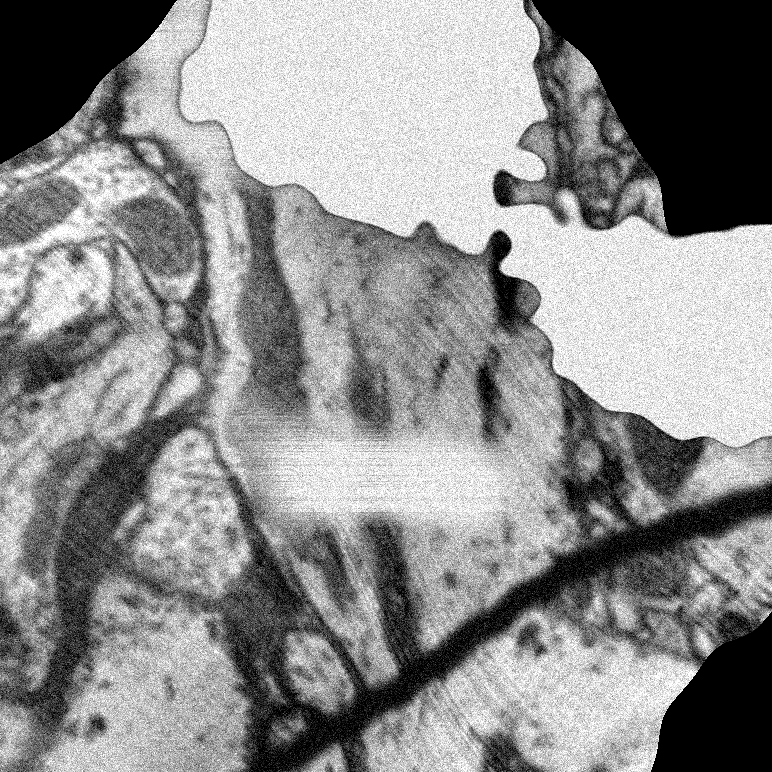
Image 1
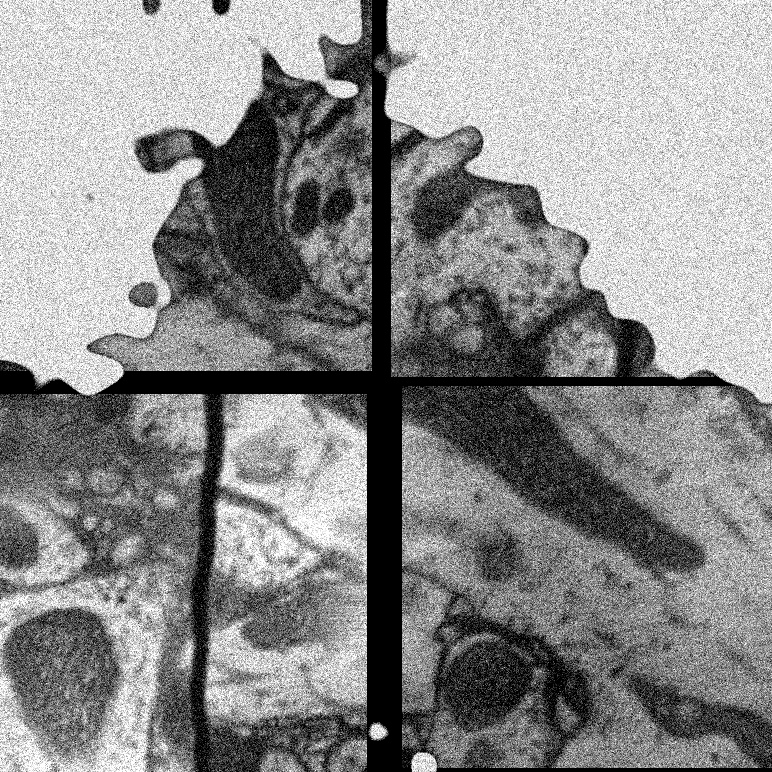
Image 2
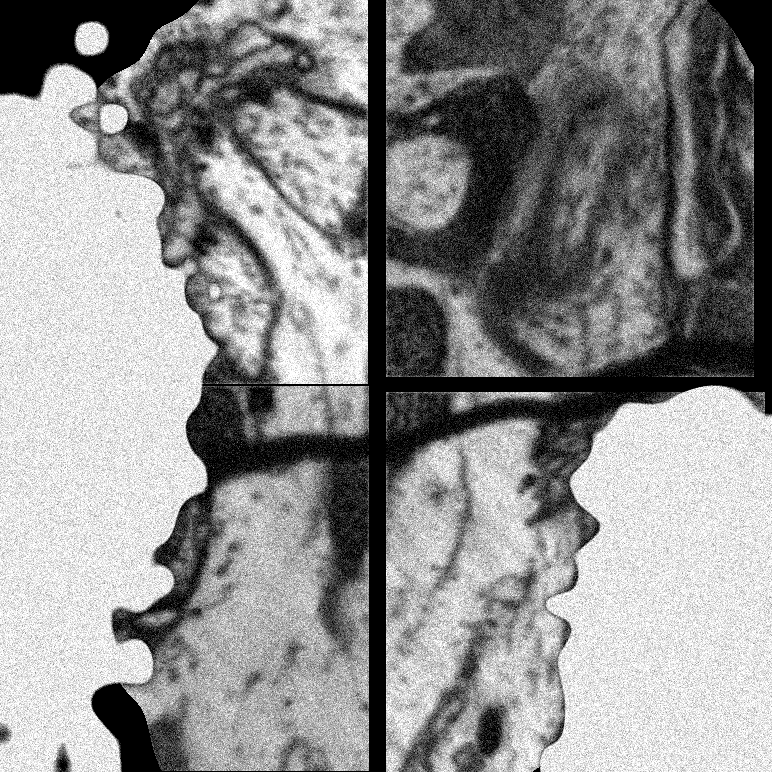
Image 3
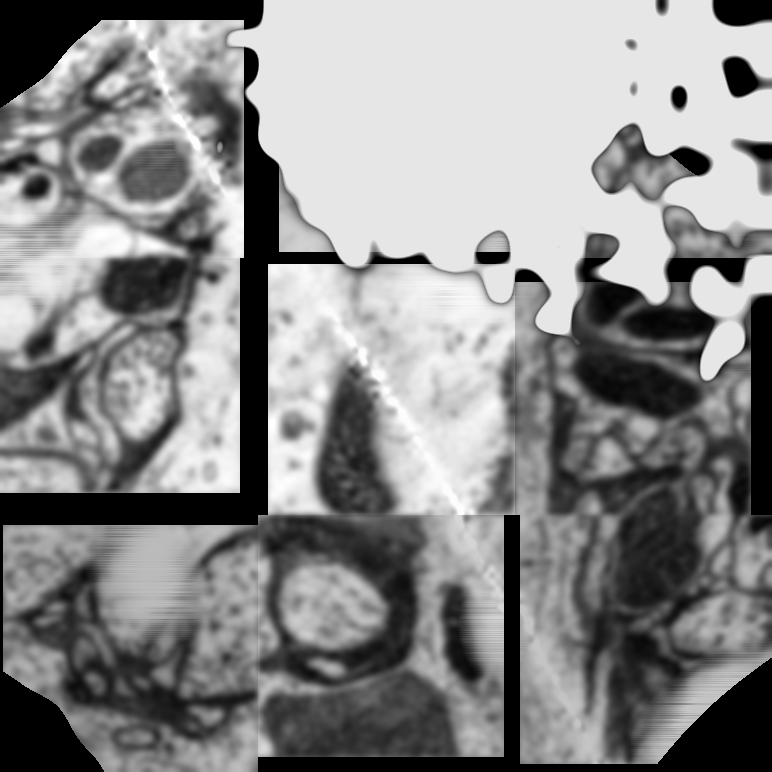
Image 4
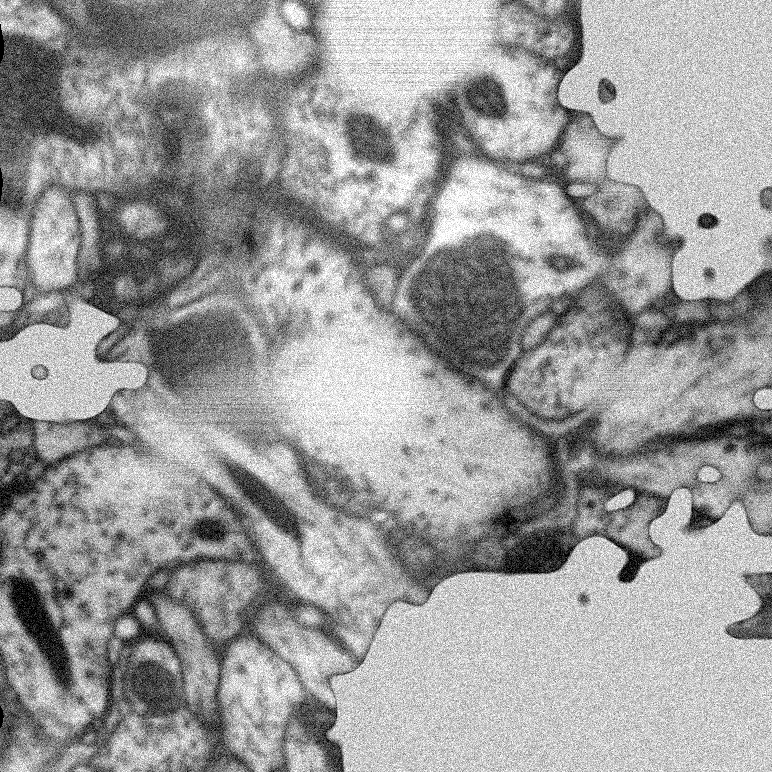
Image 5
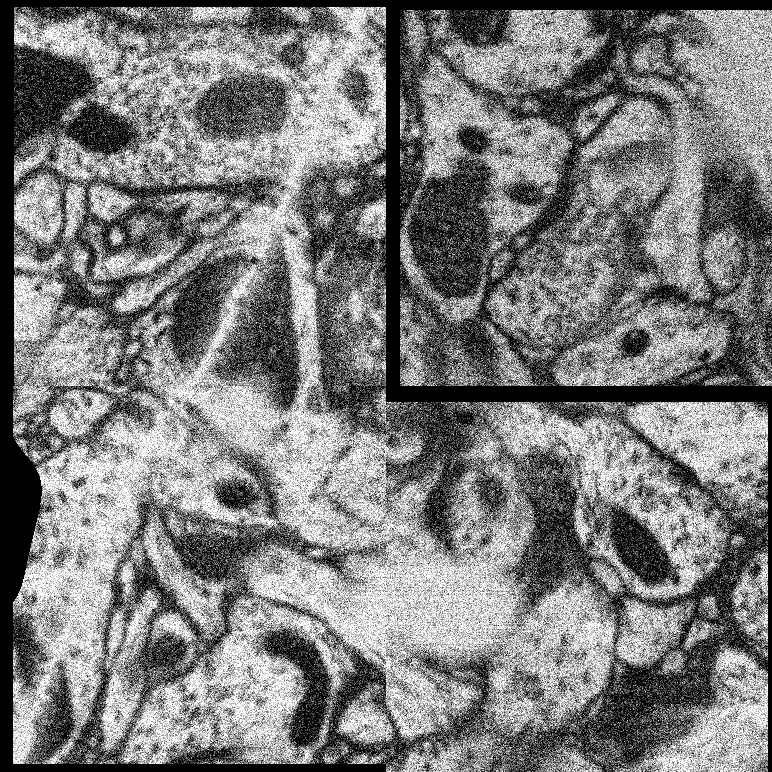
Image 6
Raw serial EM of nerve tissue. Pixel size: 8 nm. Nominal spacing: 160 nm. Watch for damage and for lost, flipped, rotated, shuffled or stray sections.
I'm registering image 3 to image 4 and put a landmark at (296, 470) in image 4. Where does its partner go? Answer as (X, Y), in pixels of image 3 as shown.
(360, 314)

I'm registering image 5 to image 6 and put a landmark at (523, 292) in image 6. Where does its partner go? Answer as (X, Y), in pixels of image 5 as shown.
(546, 362)

